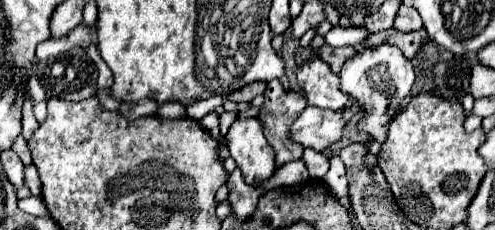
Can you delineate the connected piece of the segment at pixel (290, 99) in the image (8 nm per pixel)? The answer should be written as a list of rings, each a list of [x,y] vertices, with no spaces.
[[[271,80],[267,84],[265,102],[257,118],[263,124],[269,146],[277,154],[279,166],[291,160],[299,160],[303,154],[303,148],[297,148],[297,144],[289,144],[289,140],[285,140],[285,132],[289,130],[289,124],[293,124],[293,120],[305,110],[305,106],[305,98],[297,92],[285,92],[279,80]]]

